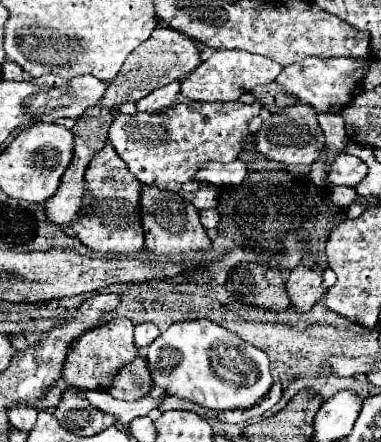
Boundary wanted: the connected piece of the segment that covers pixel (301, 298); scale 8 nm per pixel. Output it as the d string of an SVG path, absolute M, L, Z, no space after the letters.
M295 267L287 277L287 293L295 309L309 311L323 297L325 285L315 269Z

